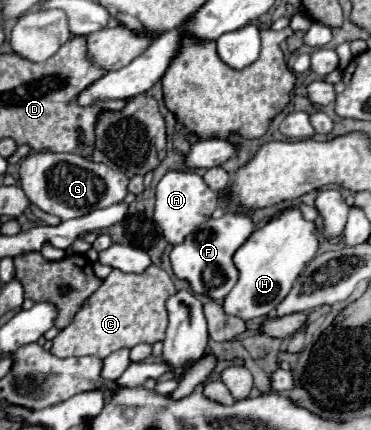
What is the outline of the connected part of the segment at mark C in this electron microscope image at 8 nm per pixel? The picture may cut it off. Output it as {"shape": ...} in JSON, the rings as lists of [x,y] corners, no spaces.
{"shape":[[[150,266],[142,274],[124,274],[112,270],[104,280],[102,288],[86,300],[82,312],[74,318],[70,326],[66,326],[52,342],[54,356],[98,356],[106,358],[120,348],[132,348],[140,342],[154,344],[156,340],[164,340],[166,330],[166,296],[174,294],[174,284],[170,276],[158,268]]]}

